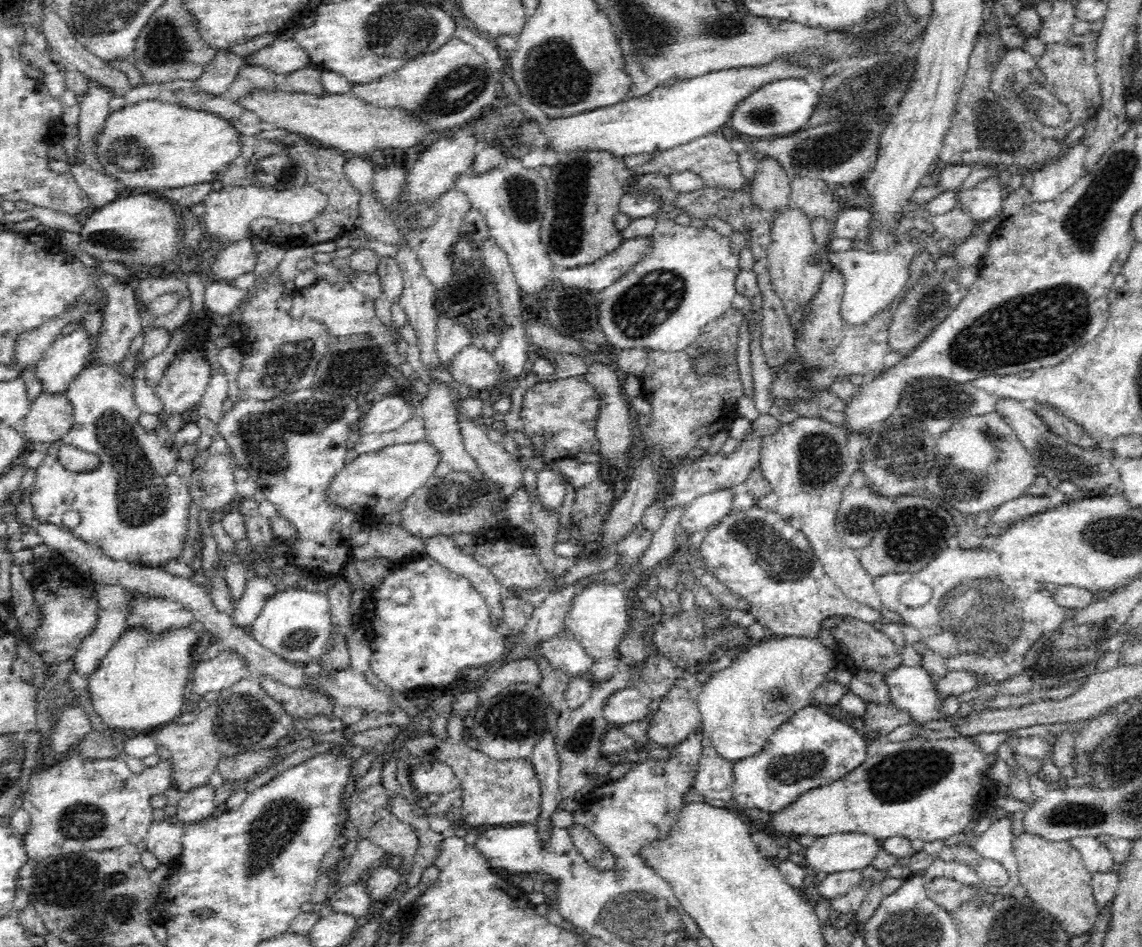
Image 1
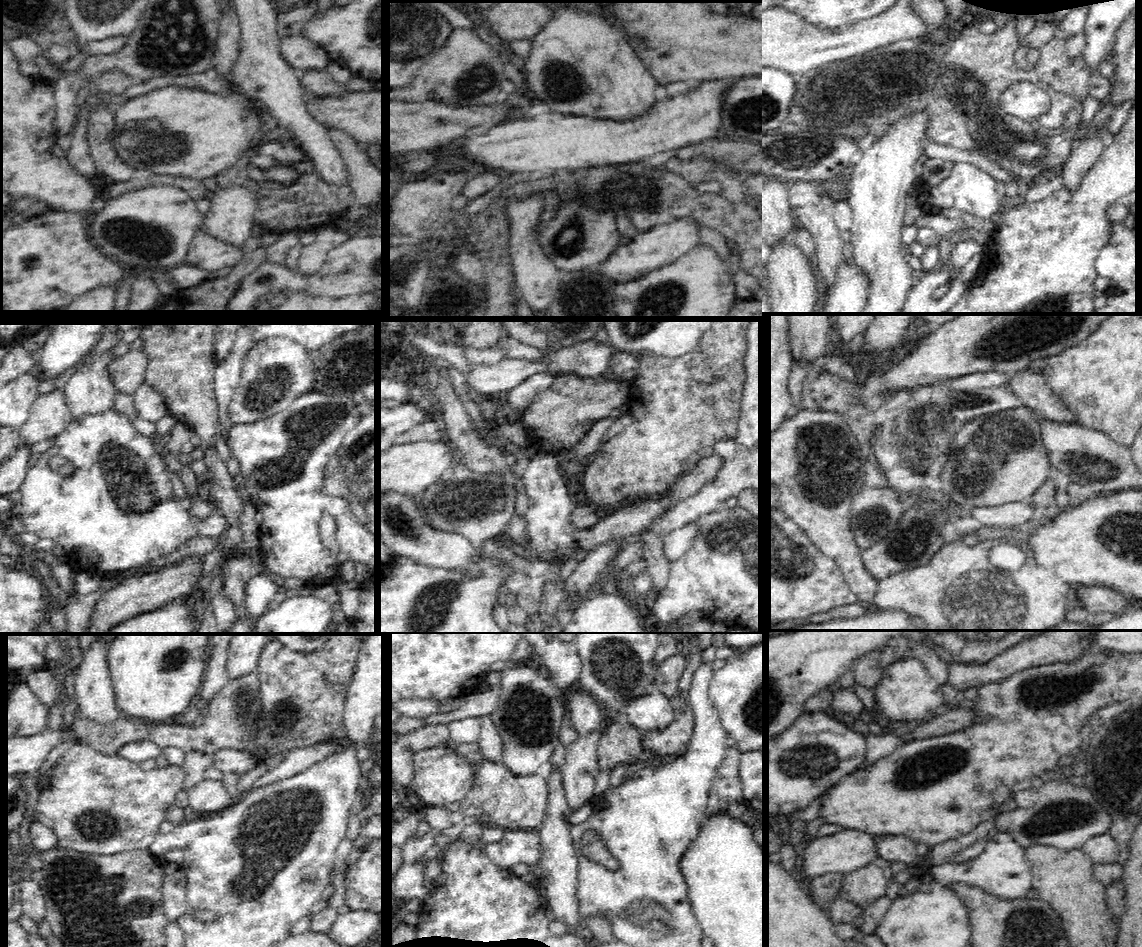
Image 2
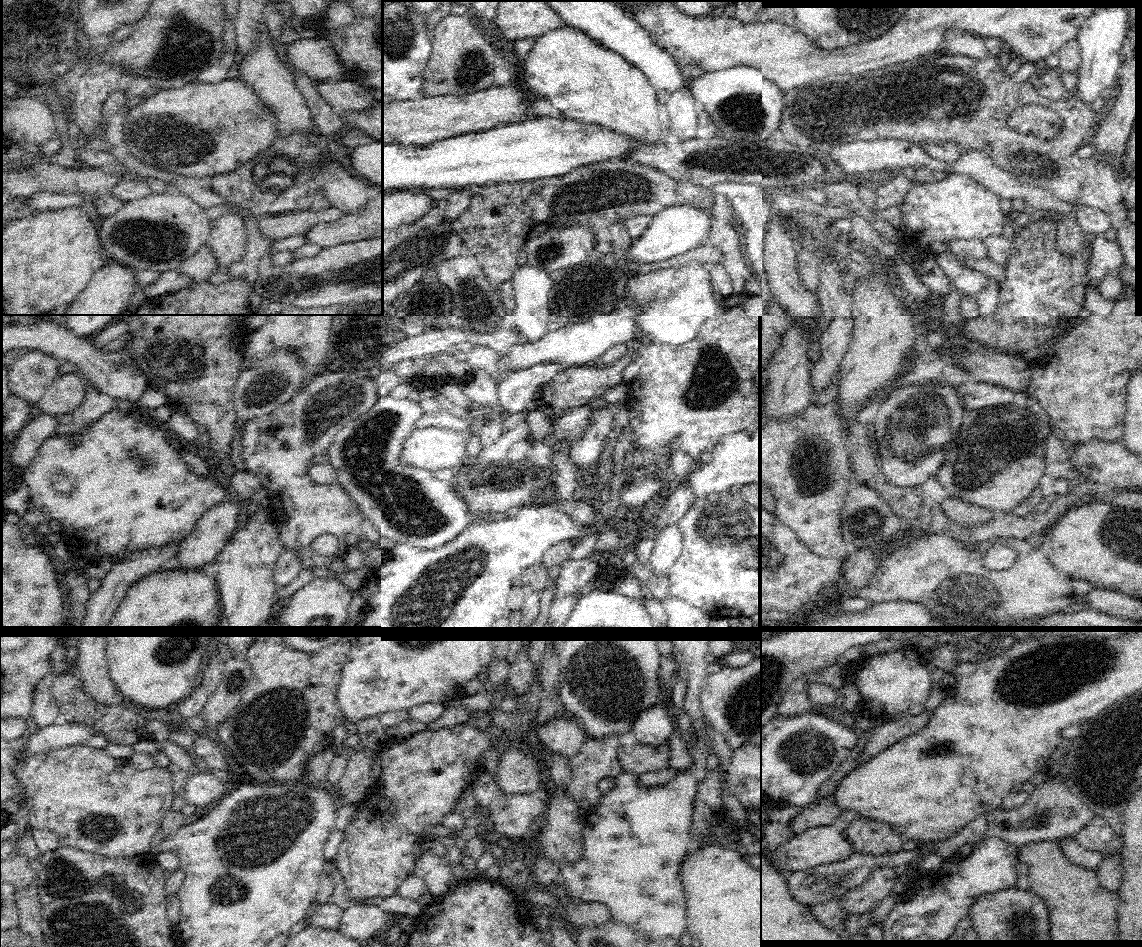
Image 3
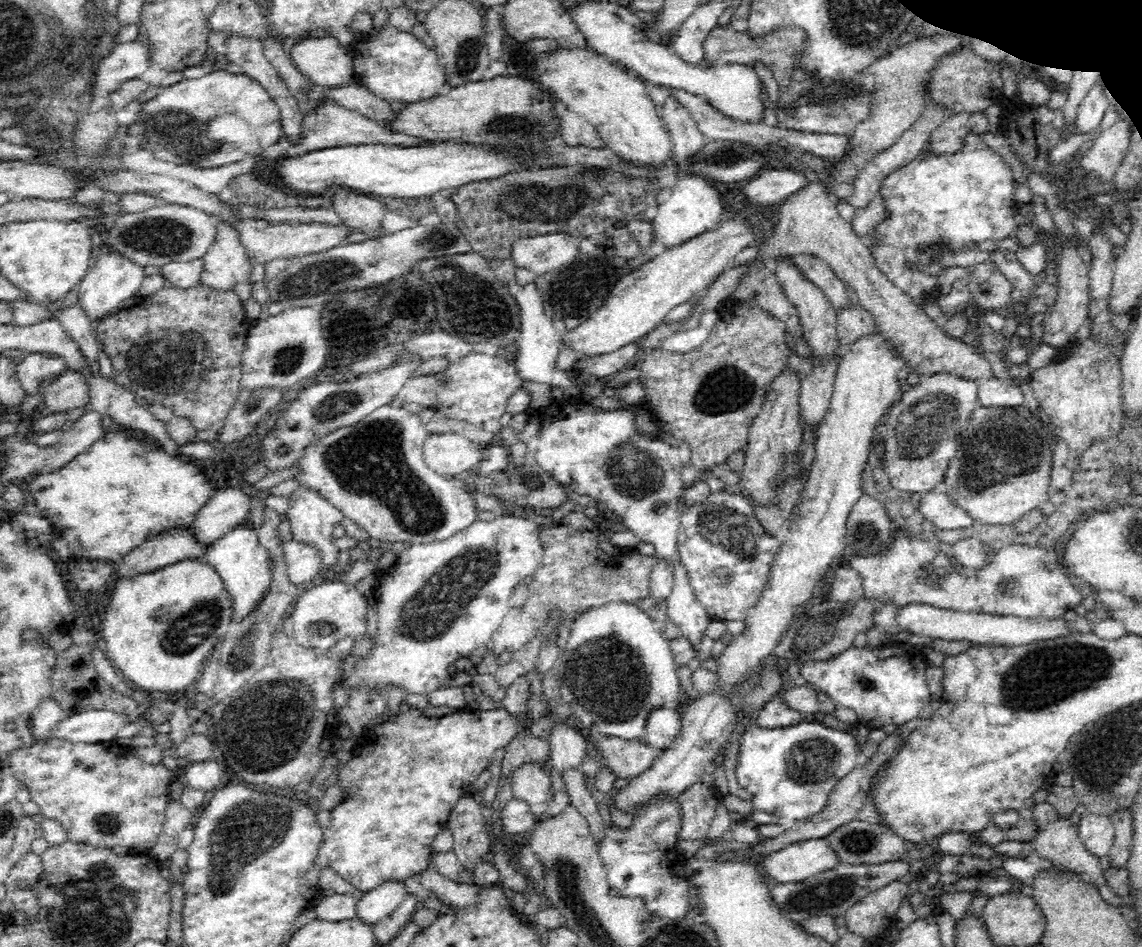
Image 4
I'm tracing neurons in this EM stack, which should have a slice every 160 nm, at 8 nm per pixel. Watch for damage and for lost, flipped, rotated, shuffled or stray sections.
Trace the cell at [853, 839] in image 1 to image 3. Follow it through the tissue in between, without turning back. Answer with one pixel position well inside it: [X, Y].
[821, 846]

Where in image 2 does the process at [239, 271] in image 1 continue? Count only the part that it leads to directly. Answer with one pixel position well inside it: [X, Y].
[206, 252]

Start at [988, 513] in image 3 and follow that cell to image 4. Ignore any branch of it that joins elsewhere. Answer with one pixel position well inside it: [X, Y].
[936, 506]

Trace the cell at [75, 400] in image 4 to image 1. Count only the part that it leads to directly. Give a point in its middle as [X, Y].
[50, 417]

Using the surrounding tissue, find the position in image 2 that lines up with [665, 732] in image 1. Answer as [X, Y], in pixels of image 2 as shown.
[675, 734]

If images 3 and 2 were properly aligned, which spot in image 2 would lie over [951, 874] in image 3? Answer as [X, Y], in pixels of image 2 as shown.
[960, 881]

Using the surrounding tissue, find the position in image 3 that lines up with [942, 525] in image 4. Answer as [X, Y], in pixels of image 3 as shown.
[942, 519]

